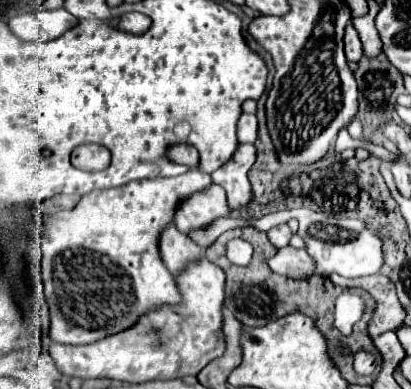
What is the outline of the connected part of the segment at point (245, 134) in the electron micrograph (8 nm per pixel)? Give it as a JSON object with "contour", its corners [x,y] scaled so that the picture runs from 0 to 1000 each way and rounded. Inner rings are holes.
{"contour":[[[594,290],[579,311],[579,357],[589,368],[623,368],[628,352],[628,306],[623,296]]]}

